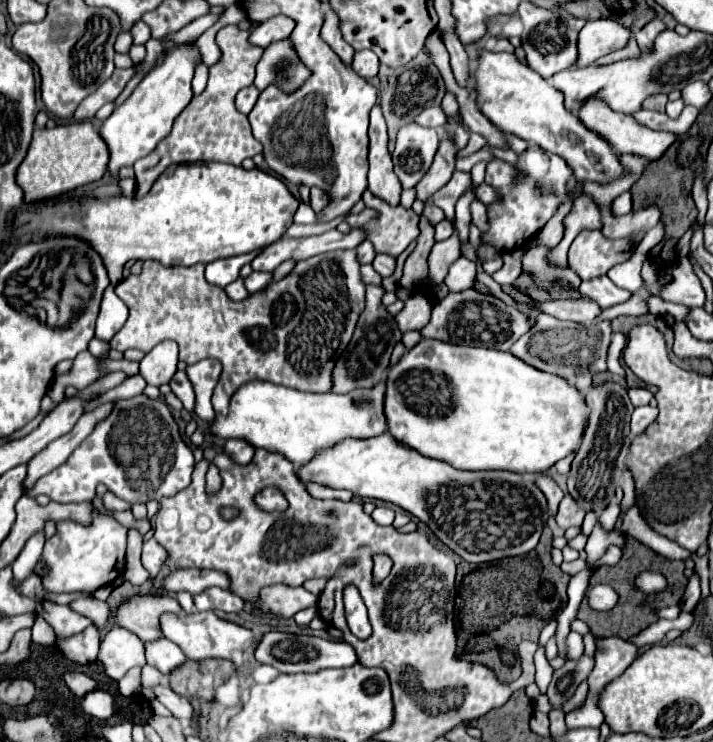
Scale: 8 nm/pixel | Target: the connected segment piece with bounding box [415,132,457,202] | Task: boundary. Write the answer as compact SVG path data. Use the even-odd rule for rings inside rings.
M443 132L441 142L439 142L439 150L435 154L435 160L433 160L429 172L415 186L417 188L417 198L421 202L431 198L443 184L447 184L447 180L451 180L451 174L455 170L455 158L457 158L455 140L449 132Z

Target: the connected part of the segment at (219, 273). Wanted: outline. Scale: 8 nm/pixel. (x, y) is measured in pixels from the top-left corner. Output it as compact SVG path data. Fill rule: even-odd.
M249 252L249 254L239 254L239 256L231 256L227 260L215 260L211 264L207 264L205 268L205 278L207 282L225 288L227 284L235 282L239 278L239 270L243 264L251 262L257 256L257 252Z

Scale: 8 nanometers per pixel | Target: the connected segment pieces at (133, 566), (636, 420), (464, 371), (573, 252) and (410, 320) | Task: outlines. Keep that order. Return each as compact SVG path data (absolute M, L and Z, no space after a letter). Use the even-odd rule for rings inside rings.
M129 530L129 538L127 538L127 564L125 564L123 576L133 586L141 586L141 584L153 580L149 576L149 572L141 566L141 544L143 544L143 536L137 530Z
M651 406L635 408L631 414L631 434L643 432L647 428L647 424L651 424L651 420L655 420L655 416L657 416L657 408L651 408Z
M421 338L407 350L399 364L389 368L385 386L383 404L389 434L419 454L443 460L459 470L545 472L579 448L587 420L583 396L563 378L535 370L511 352L457 346L433 338Z
M581 230L571 248L569 248L569 268L581 278L581 280L591 280L591 278L597 278L597 276L603 276L607 274L613 266L629 260L637 250L637 238L635 236L629 236L629 238L607 238L603 236L601 230Z
M425 294L409 296L409 300L405 302L405 308L395 316L401 332L421 330L429 322L431 308L433 308L433 302L429 296L425 296Z

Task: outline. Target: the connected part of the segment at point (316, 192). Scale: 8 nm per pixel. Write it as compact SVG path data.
M311 188L311 208L316 213L321 212L329 202L331 202L331 198L327 196L327 192L323 192L321 188Z

